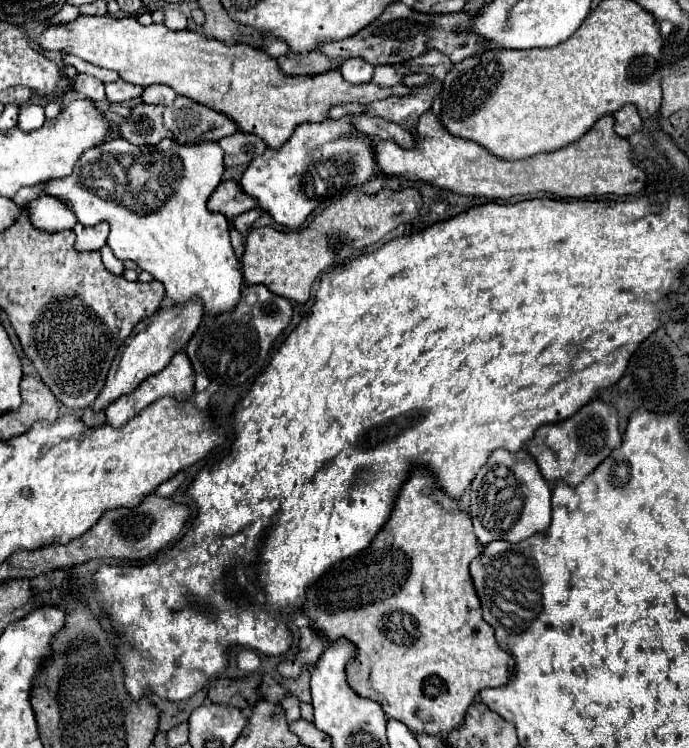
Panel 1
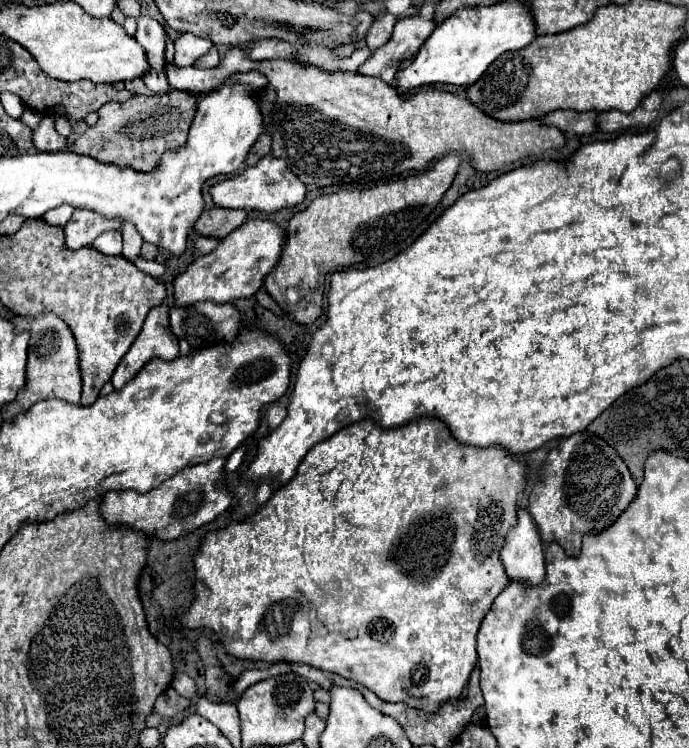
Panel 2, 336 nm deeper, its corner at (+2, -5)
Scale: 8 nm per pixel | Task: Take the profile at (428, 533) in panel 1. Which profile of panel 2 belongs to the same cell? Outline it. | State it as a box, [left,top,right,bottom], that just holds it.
[180,417,526,713]

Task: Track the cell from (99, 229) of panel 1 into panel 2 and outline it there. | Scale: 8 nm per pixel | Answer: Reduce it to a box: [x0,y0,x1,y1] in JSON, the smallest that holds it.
[64,209,120,249]

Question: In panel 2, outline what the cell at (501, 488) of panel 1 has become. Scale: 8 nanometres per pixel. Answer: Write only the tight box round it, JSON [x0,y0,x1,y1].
[500,507,544,585]

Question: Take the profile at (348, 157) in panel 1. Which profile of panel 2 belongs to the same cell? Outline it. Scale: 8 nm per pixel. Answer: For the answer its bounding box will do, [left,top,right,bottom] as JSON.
[210,155,306,213]

